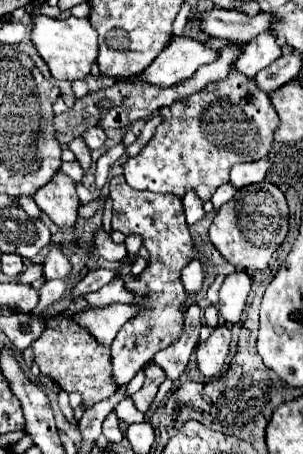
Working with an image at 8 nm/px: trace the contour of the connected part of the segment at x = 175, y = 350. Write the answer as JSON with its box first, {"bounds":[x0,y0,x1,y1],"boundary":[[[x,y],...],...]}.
{"bounds":[152,304,202,380],"boundary":[[[192,304],[186,312],[186,328],[184,328],[182,338],[176,344],[168,346],[166,350],[160,350],[152,358],[152,362],[164,370],[166,378],[176,380],[184,372],[184,368],[188,364],[188,358],[190,358],[190,354],[194,352],[194,348],[198,344],[200,328],[202,328],[200,308],[198,308],[198,304]]]}

